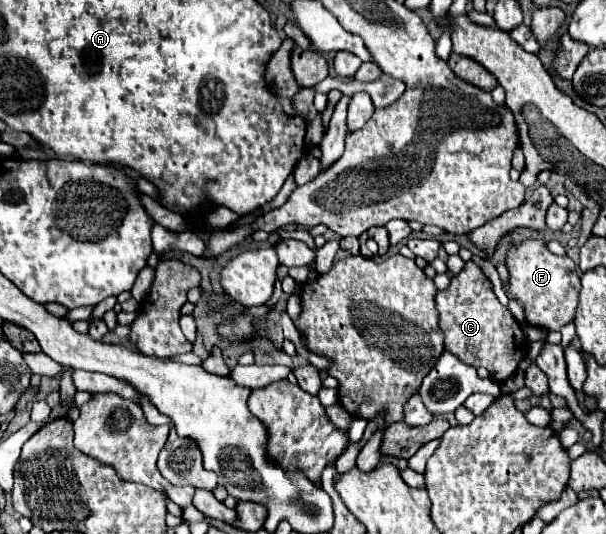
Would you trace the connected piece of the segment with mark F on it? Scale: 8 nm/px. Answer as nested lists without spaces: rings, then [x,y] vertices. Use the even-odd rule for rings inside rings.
[[[525,239],[523,243],[513,245],[507,251],[505,261],[509,271],[509,283],[505,287],[505,293],[509,299],[521,303],[525,311],[525,321],[529,325],[545,331],[559,331],[563,325],[573,321],[581,281],[575,263],[567,255],[559,257],[551,253],[543,239]]]

